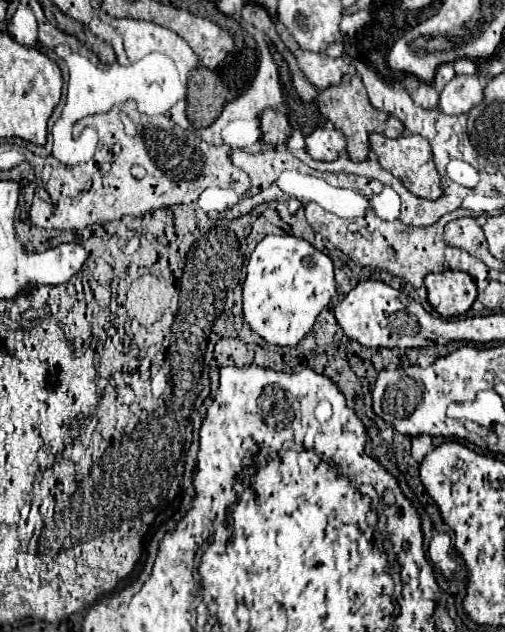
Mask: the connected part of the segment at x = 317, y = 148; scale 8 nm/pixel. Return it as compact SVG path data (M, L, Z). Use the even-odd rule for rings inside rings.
M316 128L306 138L306 152L314 160L326 160L332 162L338 158L338 154L346 148L346 138L336 128Z

